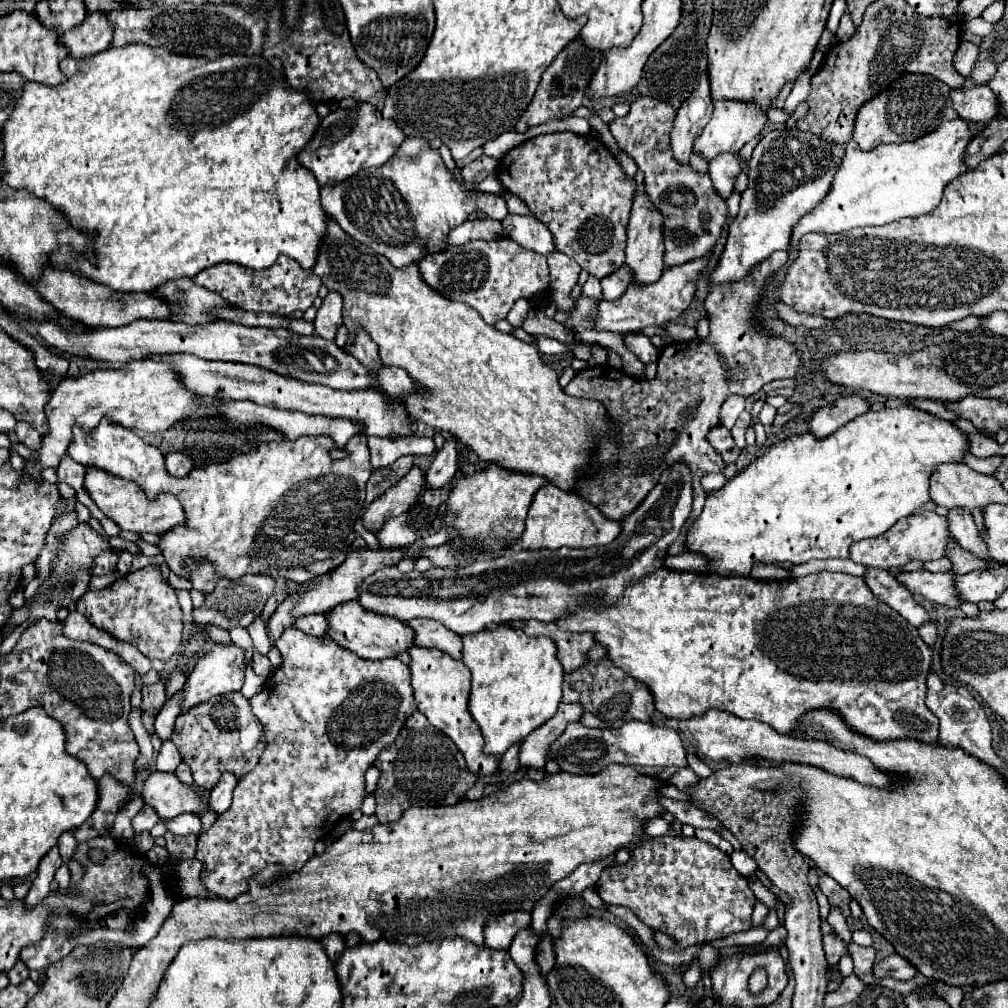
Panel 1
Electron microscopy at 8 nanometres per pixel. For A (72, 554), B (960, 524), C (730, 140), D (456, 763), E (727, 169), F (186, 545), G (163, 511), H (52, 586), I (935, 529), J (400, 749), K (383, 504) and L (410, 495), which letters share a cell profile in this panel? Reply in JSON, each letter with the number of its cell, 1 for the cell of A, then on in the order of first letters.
{"A":1,"B":2,"C":3,"D":4,"E":5,"F":6,"G":7,"H":1,"I":8,"J":4,"K":9,"L":9}

